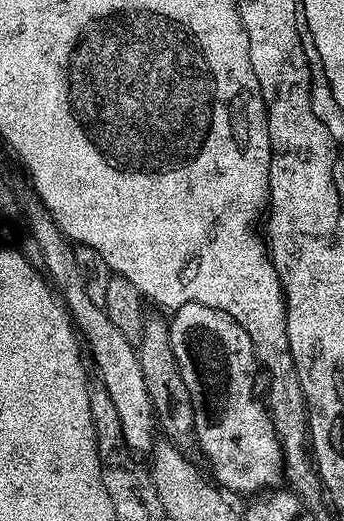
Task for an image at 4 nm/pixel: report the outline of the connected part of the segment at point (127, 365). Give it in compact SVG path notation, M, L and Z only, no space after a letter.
M37 208L30 214L30 230L32 240L44 252L44 270L52 283L53 289L60 295L70 317L70 321L81 341L90 349L90 358L98 369L97 381L112 398L116 406L116 416L120 418L120 428L131 452L138 450L153 451L156 445L156 419L154 409L148 396L148 388L144 384L144 372L140 372L140 360L135 343L124 340L120 328L108 320L105 309L88 297L88 288L84 288L84 274L78 271L78 258L74 255L75 247L71 245L65 234L55 225L53 218L45 209Z

